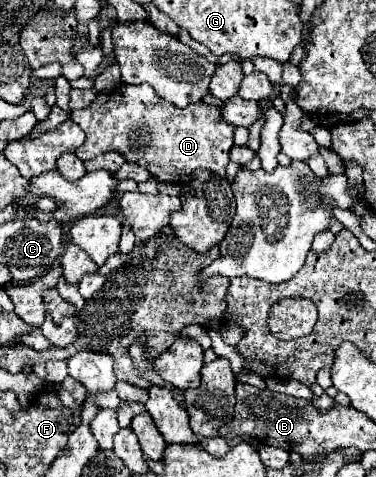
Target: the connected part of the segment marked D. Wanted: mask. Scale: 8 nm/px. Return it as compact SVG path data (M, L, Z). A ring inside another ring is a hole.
M117 85L113 93L99 93L93 105L71 111L71 119L85 131L85 143L75 151L81 161L99 153L121 151L129 163L145 167L165 183L187 183L197 169L225 177L229 151L233 147L233 125L221 121L221 109L203 101L177 109L161 99L151 85Z

